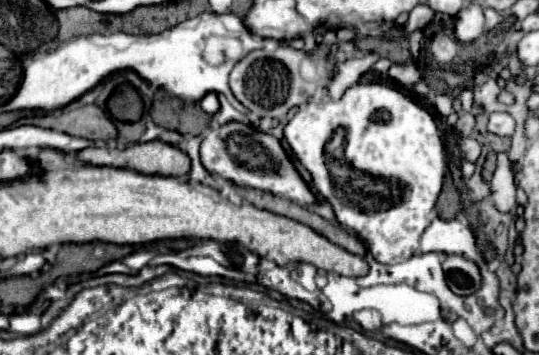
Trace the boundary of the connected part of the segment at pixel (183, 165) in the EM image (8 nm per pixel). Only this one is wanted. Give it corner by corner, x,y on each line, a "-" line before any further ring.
148,141
148,143
134,143
124,151
118,149
96,149
96,147
88,147
76,153
76,159
88,165
106,165
106,167
124,167
124,169
132,169
144,175
162,175
162,177
180,177
186,175
190,171
190,159
184,151
180,151
178,147
172,147
168,143
162,141

